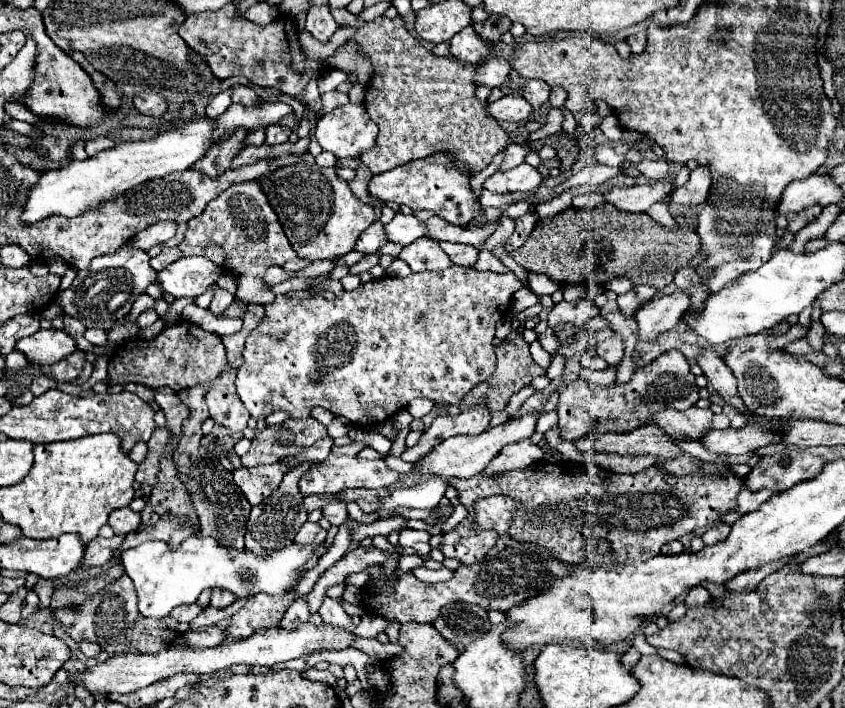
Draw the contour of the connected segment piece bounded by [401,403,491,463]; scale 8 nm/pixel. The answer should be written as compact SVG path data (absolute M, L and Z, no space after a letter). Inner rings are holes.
M487 403L473 405L471 409L465 409L459 415L439 415L435 417L433 425L423 433L419 445L405 449L401 459L415 463L421 457L425 457L435 445L439 445L439 441L445 441L447 437L479 435L487 431L489 421L491 421L491 411L487 409Z

